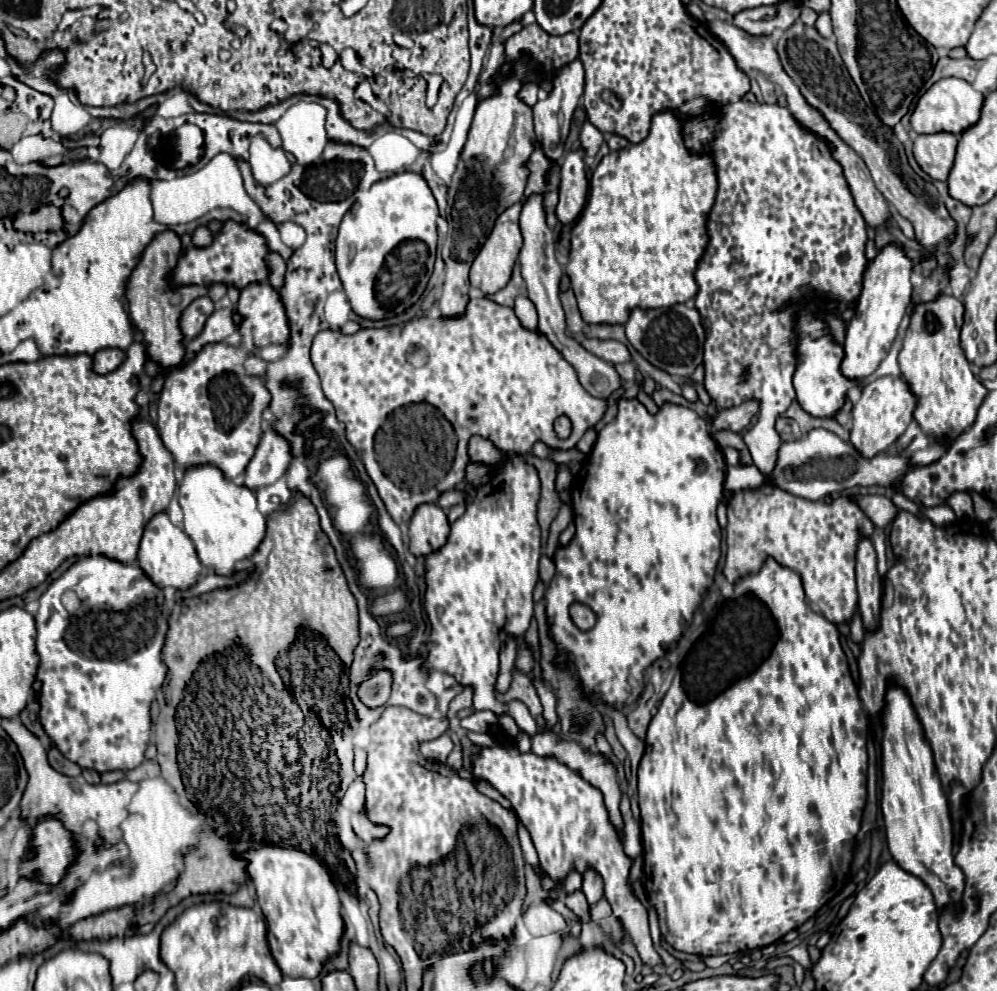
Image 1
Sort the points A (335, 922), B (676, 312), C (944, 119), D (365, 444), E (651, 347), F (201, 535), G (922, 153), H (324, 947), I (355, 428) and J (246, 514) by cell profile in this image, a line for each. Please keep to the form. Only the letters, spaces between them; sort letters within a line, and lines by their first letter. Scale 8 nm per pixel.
A H
B E
C
D I
F J
G

